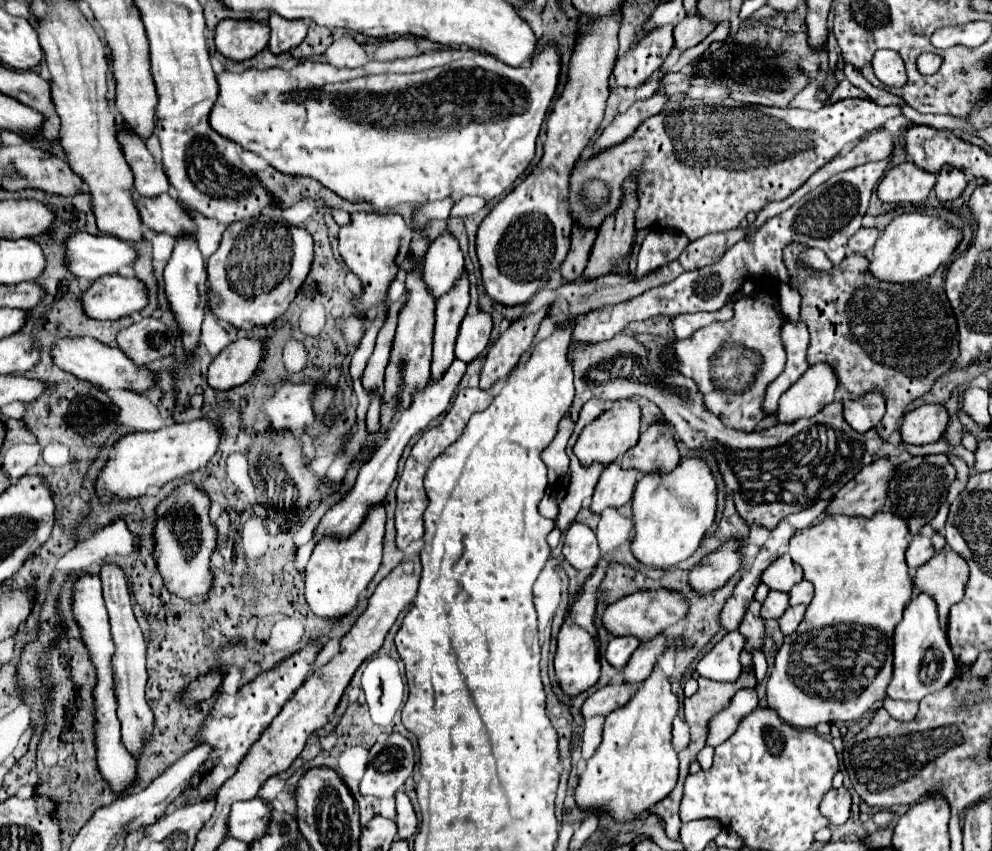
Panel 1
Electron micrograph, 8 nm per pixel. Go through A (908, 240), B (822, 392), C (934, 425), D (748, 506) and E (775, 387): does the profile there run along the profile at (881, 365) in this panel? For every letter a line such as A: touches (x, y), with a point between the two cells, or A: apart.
A: touches (892, 281)
B: touches (832, 365)
C: touches (900, 422)
D: touches (879, 434)
E: touches (808, 340)

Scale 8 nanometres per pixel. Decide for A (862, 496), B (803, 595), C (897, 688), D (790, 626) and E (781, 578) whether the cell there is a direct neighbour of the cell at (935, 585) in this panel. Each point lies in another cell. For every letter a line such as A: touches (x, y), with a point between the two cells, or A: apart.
A: apart
B: apart
C: touches (937, 609)
D: apart
E: apart

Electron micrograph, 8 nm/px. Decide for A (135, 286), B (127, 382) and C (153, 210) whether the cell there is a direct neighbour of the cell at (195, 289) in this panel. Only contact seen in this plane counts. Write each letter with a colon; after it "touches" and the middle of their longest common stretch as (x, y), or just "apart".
A: apart
B: apart
C: touches (184, 232)

